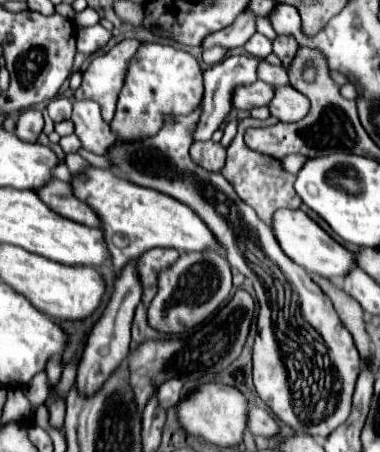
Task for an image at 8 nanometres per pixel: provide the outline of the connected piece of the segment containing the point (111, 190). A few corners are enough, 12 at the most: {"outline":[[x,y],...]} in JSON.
{"outline":[[109,169],[73,175],[101,215],[119,275],[155,247],[215,251],[213,231],[169,195]]}

